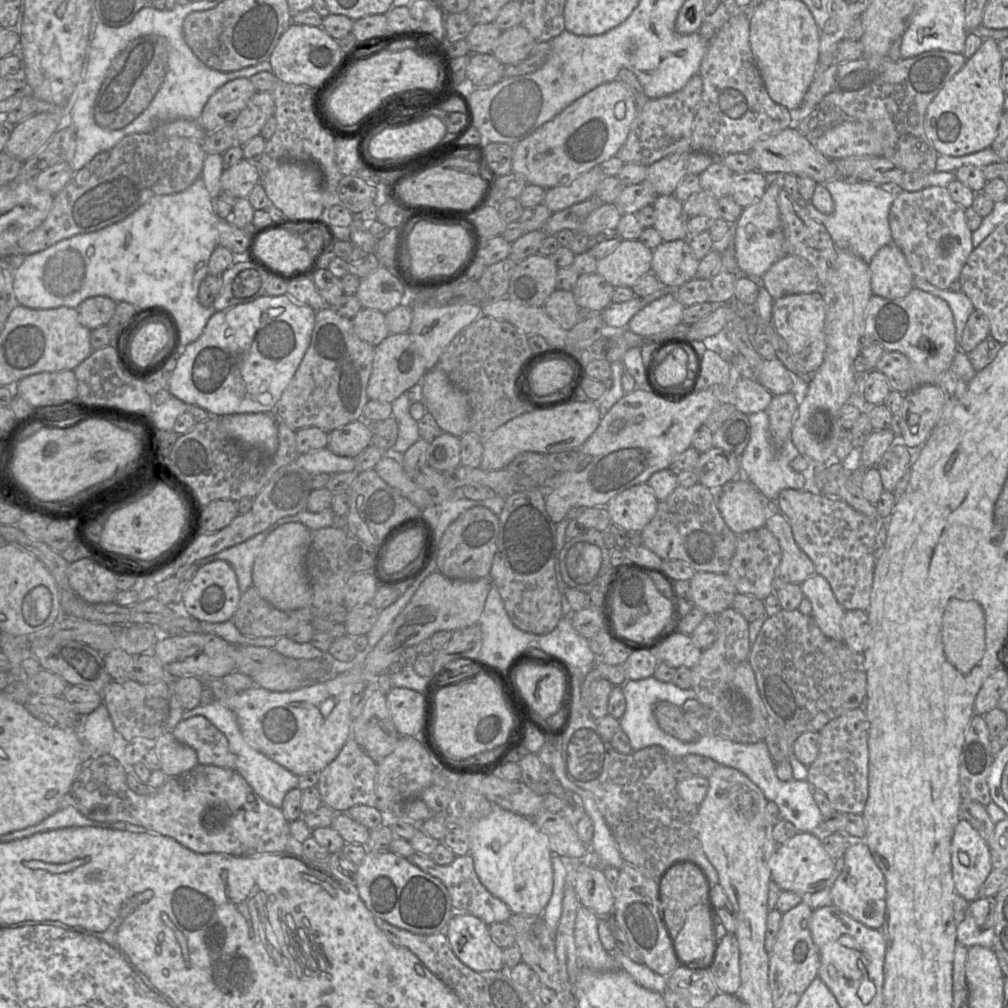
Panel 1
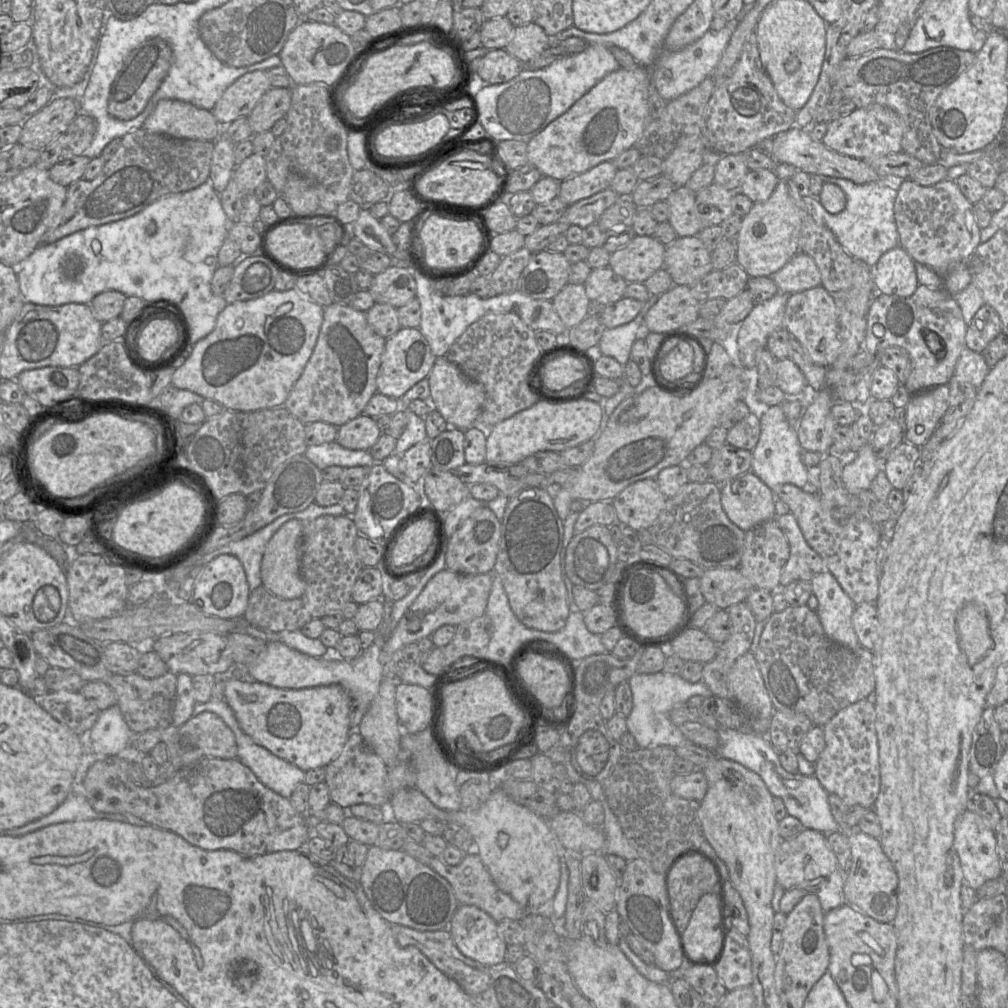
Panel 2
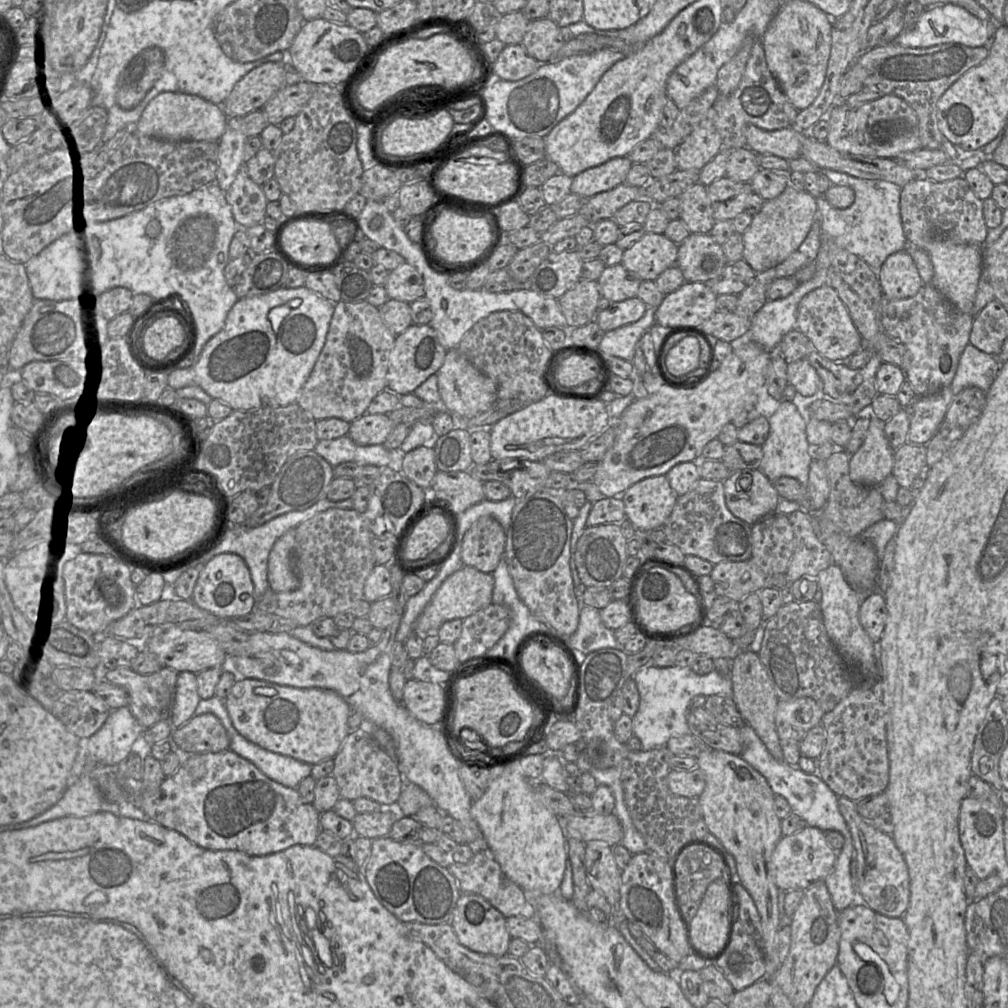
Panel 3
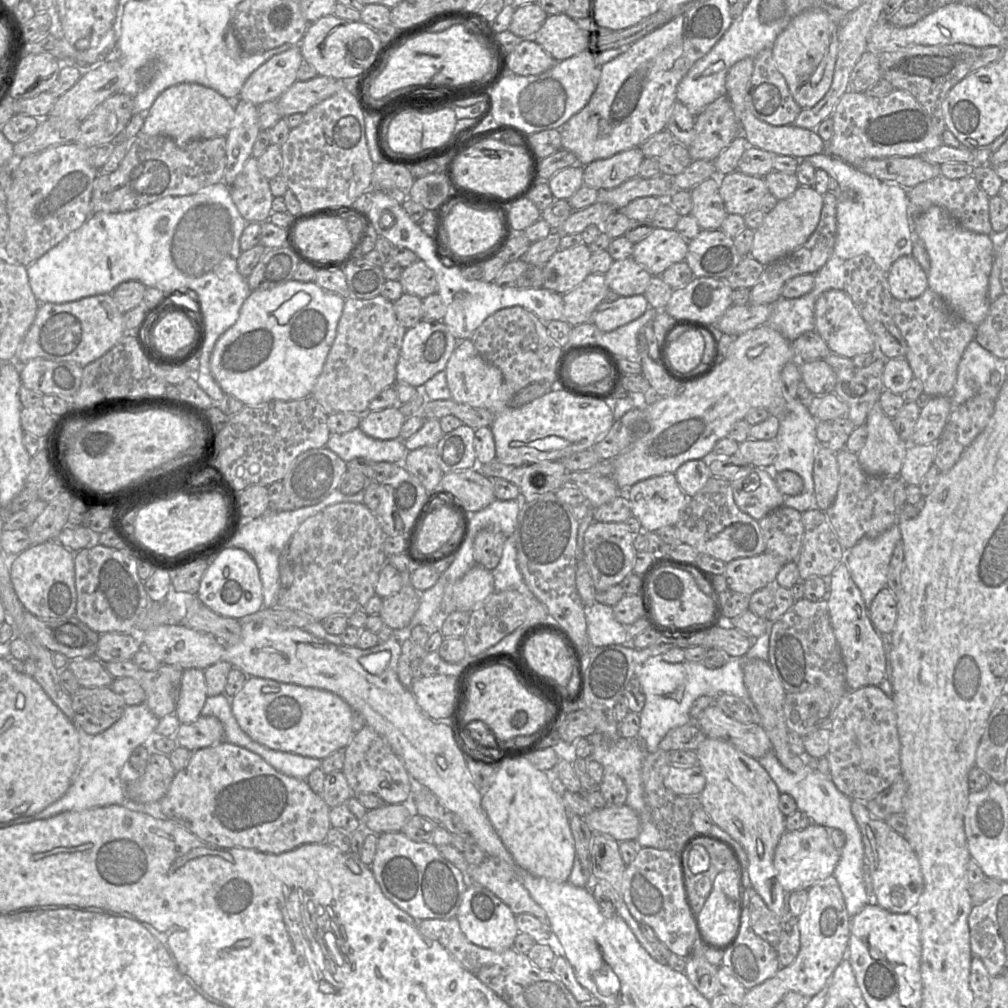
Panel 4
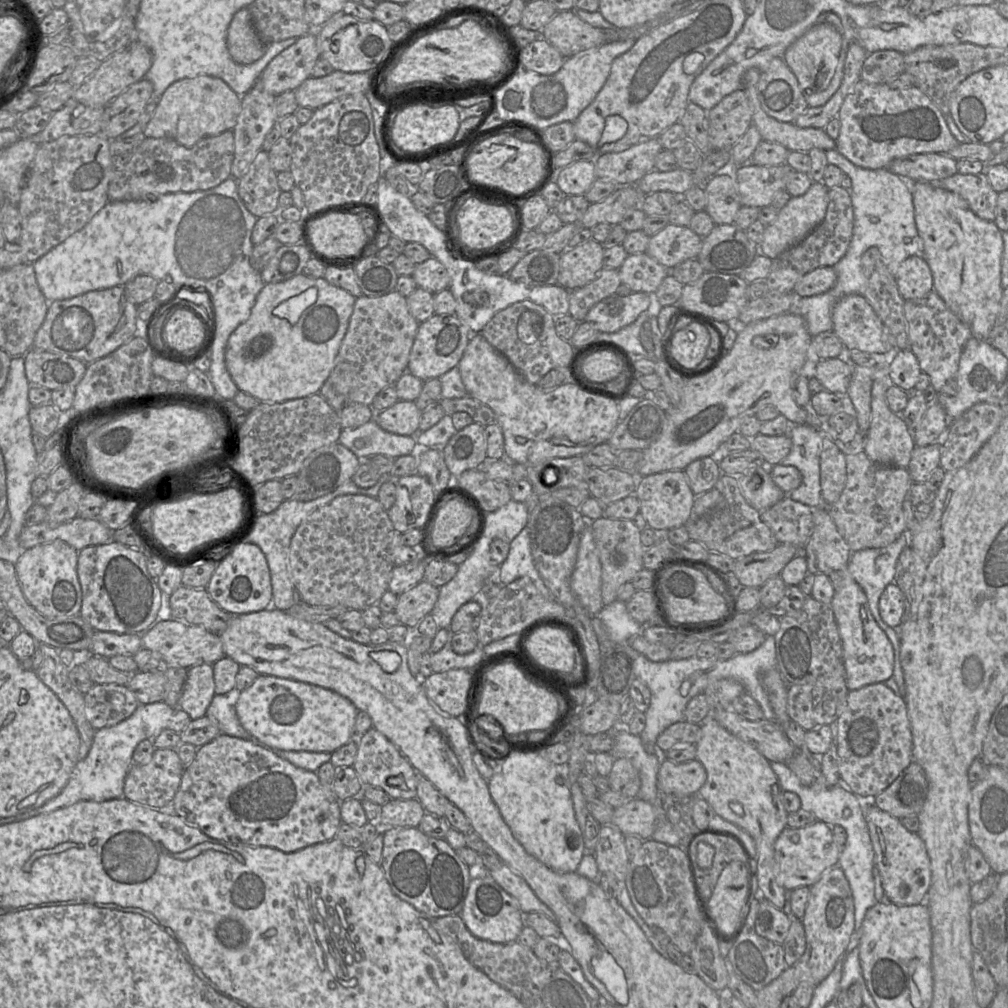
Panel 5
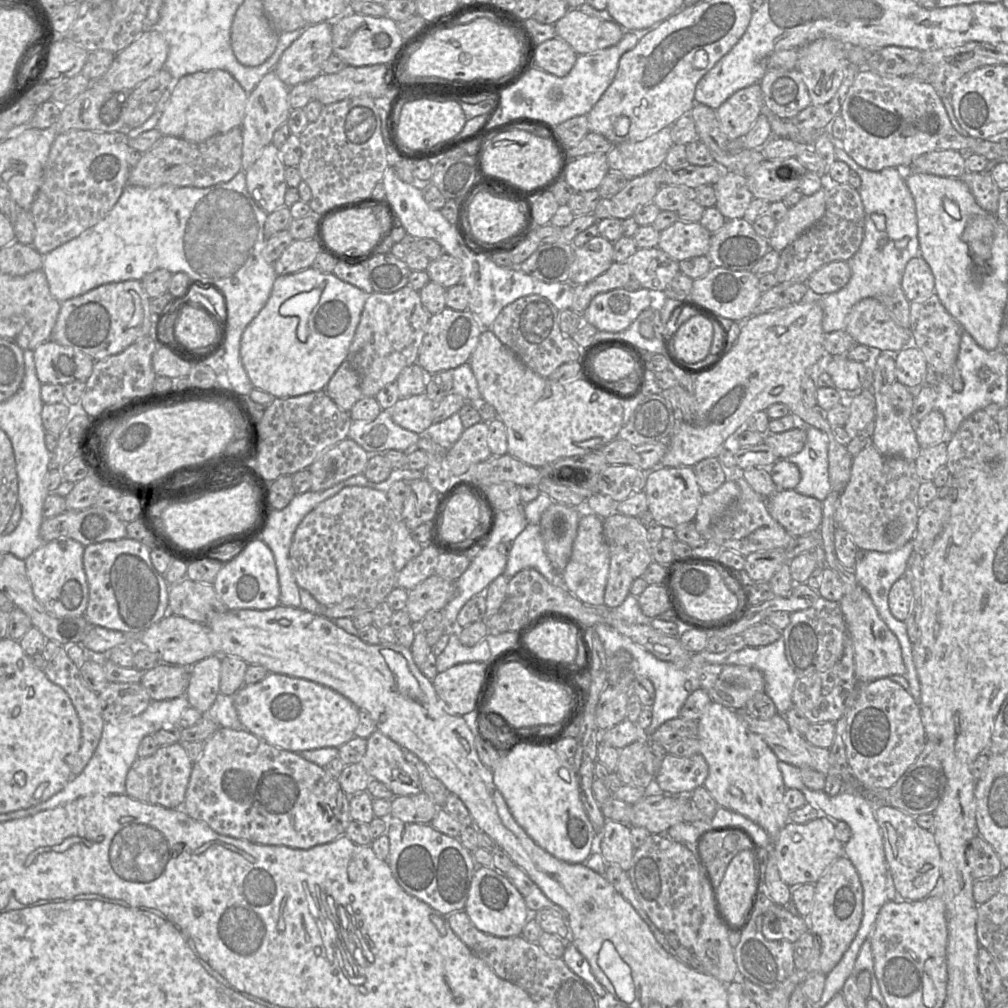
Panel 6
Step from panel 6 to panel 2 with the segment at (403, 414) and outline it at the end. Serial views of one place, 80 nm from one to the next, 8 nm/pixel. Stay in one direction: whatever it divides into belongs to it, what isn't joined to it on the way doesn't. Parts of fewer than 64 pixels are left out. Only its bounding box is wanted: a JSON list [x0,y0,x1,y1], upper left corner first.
[336,415,383,450]

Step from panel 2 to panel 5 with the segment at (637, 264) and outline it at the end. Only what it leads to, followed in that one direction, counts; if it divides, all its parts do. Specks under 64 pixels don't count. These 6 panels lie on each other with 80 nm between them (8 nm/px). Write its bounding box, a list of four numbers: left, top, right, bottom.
[645,224,703,268]

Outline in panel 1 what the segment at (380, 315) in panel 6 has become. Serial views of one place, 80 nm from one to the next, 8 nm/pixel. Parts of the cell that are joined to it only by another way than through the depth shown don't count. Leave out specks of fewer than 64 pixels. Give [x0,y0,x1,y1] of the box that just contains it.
[273,307,374,433]

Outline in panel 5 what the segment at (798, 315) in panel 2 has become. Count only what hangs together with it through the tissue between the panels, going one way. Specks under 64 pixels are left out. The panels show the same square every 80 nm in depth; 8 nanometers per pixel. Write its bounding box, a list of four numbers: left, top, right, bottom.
[832,294,894,355]

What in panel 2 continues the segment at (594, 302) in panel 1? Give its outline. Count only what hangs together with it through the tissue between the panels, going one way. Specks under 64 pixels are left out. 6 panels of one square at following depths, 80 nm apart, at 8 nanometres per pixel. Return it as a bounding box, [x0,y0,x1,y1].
[583,266,628,306]

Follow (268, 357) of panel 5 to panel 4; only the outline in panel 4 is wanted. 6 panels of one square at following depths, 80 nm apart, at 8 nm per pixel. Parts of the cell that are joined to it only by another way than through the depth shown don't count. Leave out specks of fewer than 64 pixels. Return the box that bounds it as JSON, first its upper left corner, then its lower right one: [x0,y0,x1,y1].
[210,280,345,406]

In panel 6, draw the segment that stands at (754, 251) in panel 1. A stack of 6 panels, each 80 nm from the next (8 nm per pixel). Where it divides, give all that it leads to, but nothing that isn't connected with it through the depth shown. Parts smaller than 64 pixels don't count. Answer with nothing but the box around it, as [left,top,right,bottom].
[768,187,826,253]

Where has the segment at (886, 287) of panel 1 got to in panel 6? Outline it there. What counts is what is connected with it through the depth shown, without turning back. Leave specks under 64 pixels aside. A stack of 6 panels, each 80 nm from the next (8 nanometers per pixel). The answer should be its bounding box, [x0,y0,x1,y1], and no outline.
[901,255,935,301]

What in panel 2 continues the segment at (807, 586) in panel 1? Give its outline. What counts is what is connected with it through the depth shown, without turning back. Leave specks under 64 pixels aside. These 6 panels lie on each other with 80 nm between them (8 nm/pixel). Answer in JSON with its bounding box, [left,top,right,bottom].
[810,571,863,648]

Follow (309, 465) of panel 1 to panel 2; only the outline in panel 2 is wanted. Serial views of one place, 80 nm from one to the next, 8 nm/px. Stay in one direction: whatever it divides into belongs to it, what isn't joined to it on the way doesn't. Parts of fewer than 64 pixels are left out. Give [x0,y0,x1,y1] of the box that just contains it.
[304,441,377,470]

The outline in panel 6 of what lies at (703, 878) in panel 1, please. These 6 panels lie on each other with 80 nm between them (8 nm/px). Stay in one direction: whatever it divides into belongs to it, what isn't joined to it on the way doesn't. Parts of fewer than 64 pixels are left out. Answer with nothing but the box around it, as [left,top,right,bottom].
[697,832,755,894]

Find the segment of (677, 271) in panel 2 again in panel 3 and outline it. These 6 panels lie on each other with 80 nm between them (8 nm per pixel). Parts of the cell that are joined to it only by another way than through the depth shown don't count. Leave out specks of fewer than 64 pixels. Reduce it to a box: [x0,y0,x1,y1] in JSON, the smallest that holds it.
[676,234,728,282]

